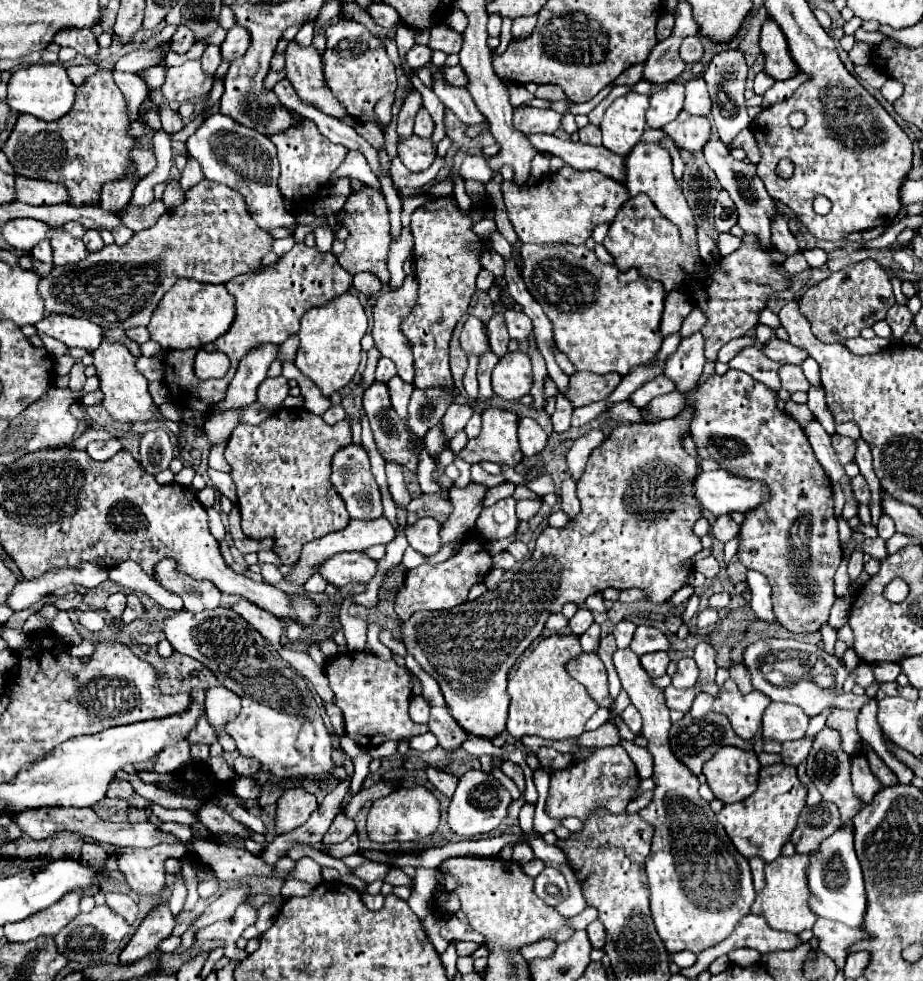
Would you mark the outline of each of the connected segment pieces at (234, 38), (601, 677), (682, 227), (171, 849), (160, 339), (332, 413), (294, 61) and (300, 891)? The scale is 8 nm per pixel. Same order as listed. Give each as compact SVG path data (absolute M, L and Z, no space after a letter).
M235 25L233 29L229 29L225 41L221 43L221 57L223 61L231 63L233 59L241 57L247 51L247 47L249 47L249 33L243 27Z
M597 651L577 655L575 659L571 659L571 663L567 663L567 671L571 673L573 679L577 679L579 683L583 683L587 687L589 695L601 707L611 705L609 691L607 691L607 671L605 671L605 665L599 659Z
M659 141L655 143L639 143L631 155L625 157L627 163L627 179L623 179L623 185L627 187L627 195L635 197L639 193L645 193L655 207L667 217L671 219L679 231L681 231L681 239L683 243L695 243L697 245L697 229L695 229L695 221L693 221L693 213L681 193L681 187L677 185L673 173L671 173L671 157L669 153L659 145Z
M183 844L159 845L151 849L117 849L119 871L127 877L131 889L141 897L157 897L165 889L163 863L171 854L184 858L187 851Z
M179 279L159 301L147 329L151 333L151 339L157 341L163 349L189 349L189 347L199 349L201 345L221 337L233 323L235 317L233 303L235 303L233 295L227 293L225 285Z
M333 405L329 411L325 411L323 413L323 421L325 423L329 423L329 425L335 425L335 423L339 423L339 421L343 421L347 415L345 415L345 411L343 411L343 407L341 405Z
M295 39L289 41L285 49L285 71L287 79L303 101L313 103L323 113L333 117L341 117L347 113L333 97L333 93L329 89L323 89L321 59L311 45L301 47Z
M289 877L289 879L283 883L281 895L283 895L285 899L289 899L289 897L305 897L305 895L311 895L311 891L313 891L313 885L305 883L305 881L295 881L295 879Z

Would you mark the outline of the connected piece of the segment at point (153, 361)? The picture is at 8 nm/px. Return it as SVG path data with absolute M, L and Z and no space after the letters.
M139 357L135 361L137 371L147 379L147 381L159 381L163 379L163 363L157 357Z

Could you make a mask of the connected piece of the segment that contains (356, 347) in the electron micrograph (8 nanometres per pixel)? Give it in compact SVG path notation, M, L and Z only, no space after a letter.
M343 293L323 307L313 307L303 315L299 329L299 351L295 357L297 369L309 377L319 391L329 397L345 387L357 373L361 361L361 339L367 331L367 315L359 299L351 293Z

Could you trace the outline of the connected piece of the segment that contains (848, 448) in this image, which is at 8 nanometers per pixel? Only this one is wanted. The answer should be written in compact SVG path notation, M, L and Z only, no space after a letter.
M833 433L831 445L833 445L833 451L835 451L841 465L847 465L847 463L853 461L853 457L855 457L855 441L853 439L843 437L839 433Z

